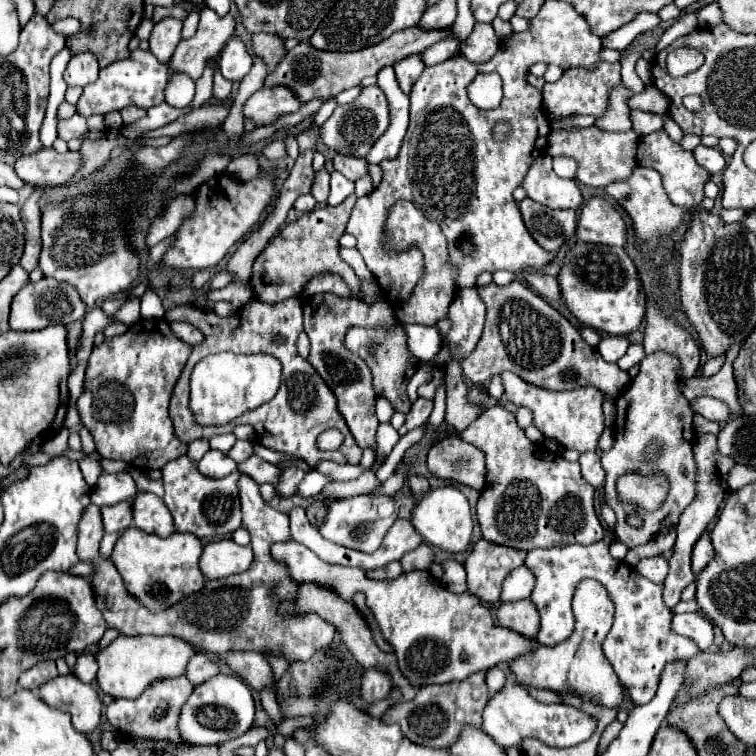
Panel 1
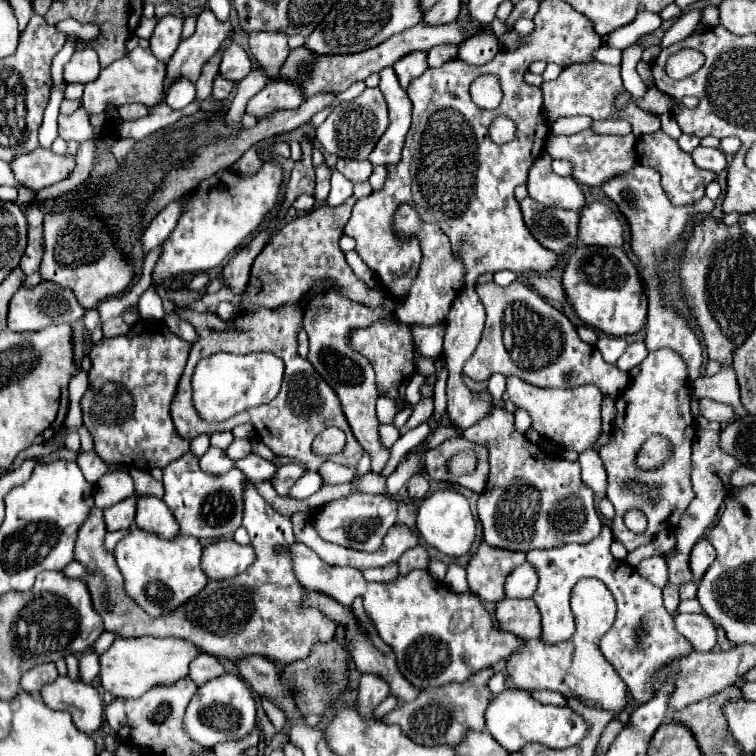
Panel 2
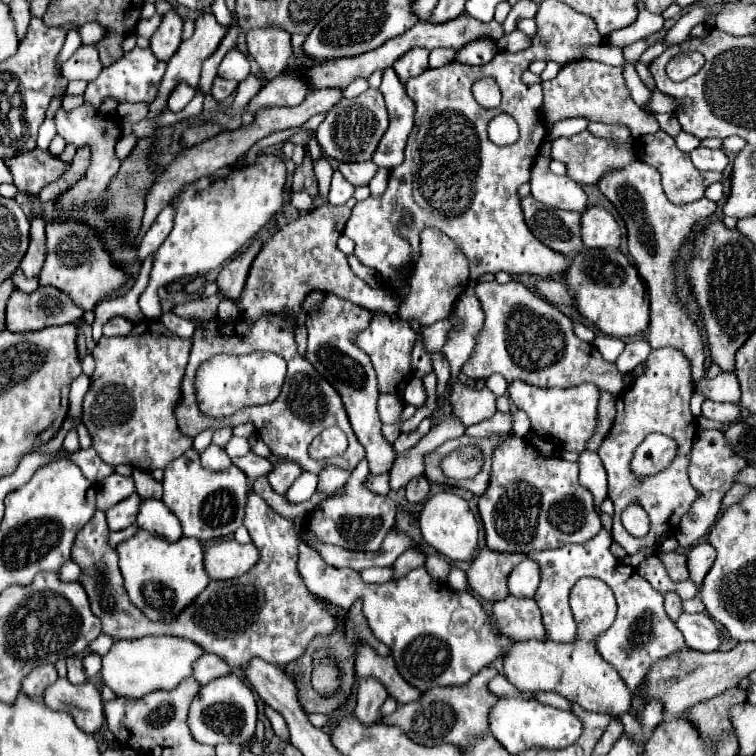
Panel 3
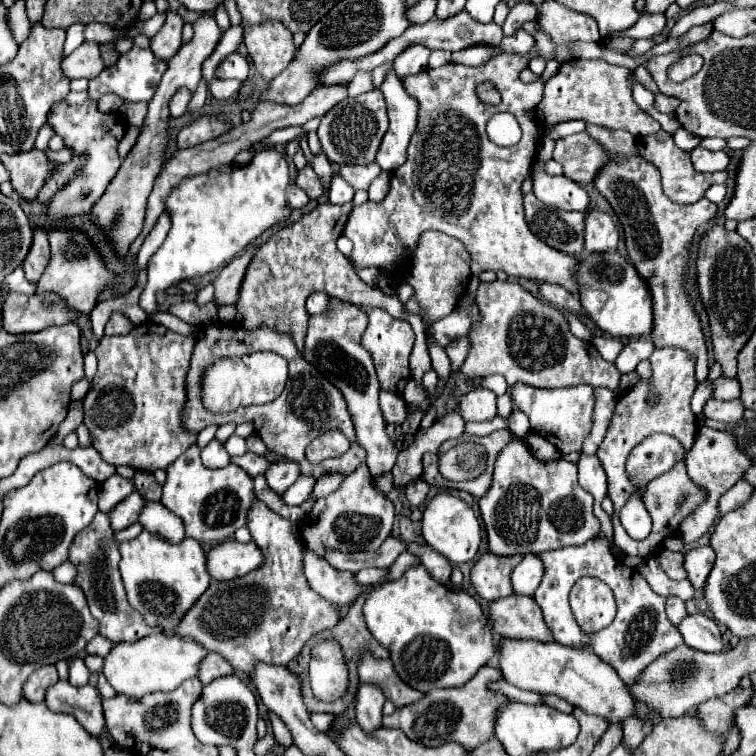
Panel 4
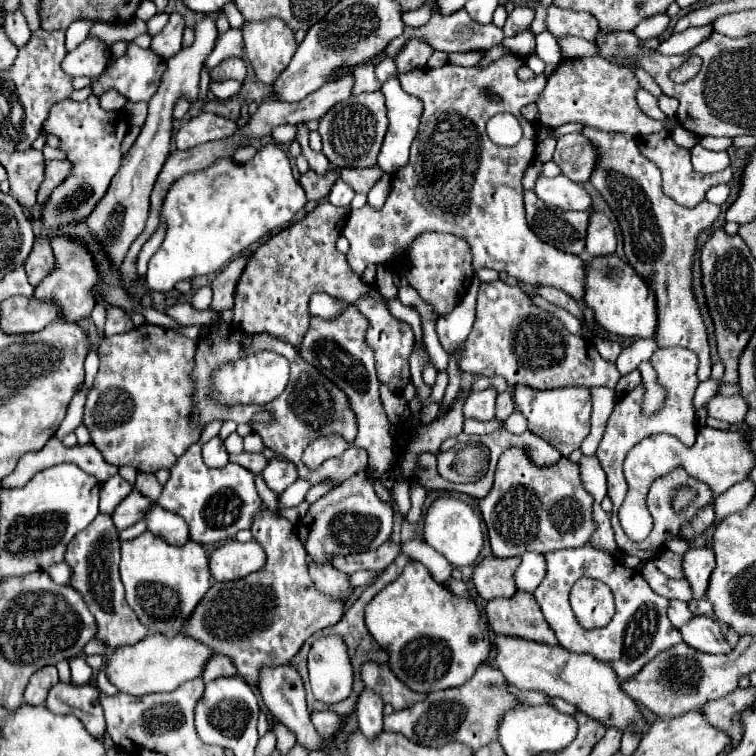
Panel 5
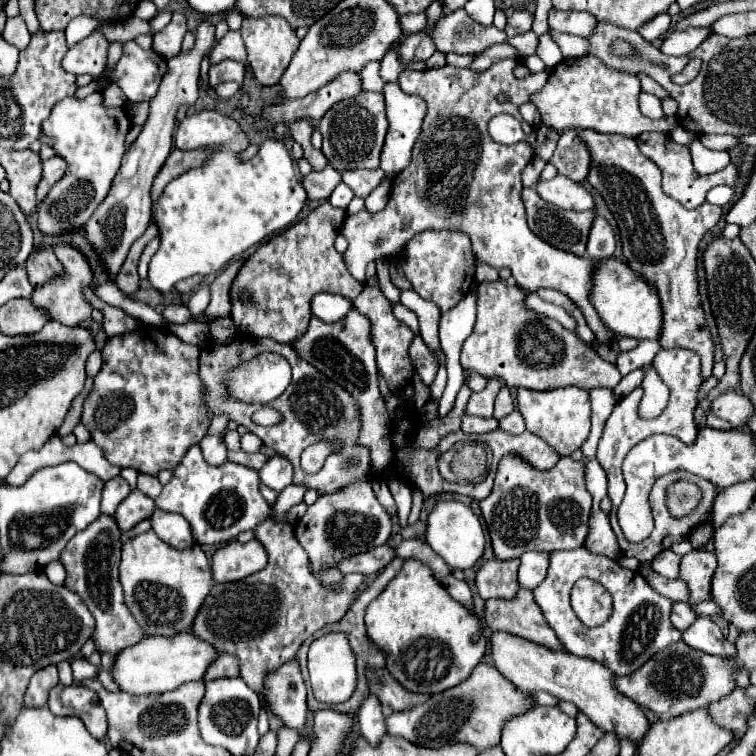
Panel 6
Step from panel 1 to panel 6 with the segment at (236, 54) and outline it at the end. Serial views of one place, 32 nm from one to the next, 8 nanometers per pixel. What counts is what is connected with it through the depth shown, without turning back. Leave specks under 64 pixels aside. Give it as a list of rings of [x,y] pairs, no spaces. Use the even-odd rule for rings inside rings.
[[[222,60],[220,64],[214,64],[208,70],[210,88],[216,88],[222,82],[238,82],[238,84],[242,84],[242,80],[244,80],[244,64],[240,64],[236,60]]]

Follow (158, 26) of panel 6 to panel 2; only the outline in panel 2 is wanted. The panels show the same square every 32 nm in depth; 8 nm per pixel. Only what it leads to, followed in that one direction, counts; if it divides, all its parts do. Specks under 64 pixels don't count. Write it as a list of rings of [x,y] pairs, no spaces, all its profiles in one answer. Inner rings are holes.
[[[142,18],[140,24],[138,24],[138,28],[136,28],[136,36],[140,36],[140,38],[150,38],[152,32],[154,32],[154,28],[156,28],[156,24],[158,24],[158,18],[150,18],[150,20]]]

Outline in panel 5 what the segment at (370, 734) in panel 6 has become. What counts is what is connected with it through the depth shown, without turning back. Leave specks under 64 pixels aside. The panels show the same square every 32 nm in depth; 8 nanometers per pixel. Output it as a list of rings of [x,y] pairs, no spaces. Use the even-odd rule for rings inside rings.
[[[366,688],[366,690],[360,694],[356,716],[358,716],[360,732],[362,732],[368,740],[374,740],[374,738],[378,738],[380,732],[384,732],[382,706],[384,706],[384,704],[382,704],[380,696],[376,696],[376,692],[372,692],[372,690]]]

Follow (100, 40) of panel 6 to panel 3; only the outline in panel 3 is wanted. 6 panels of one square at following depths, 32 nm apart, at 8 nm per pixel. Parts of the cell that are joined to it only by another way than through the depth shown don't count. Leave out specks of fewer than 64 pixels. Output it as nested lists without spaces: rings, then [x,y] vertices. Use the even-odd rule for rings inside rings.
[[[82,44],[64,64],[62,64],[62,76],[66,80],[94,80],[100,70],[102,70],[102,62],[98,58],[98,50],[94,44],[86,46]]]

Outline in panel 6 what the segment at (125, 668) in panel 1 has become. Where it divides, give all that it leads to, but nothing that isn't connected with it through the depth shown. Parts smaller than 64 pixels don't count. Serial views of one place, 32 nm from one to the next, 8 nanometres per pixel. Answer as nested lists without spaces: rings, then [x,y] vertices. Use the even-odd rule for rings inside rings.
[[[184,632],[174,638],[154,636],[144,638],[136,646],[126,648],[116,656],[112,676],[120,684],[122,692],[128,694],[162,694],[168,690],[176,690],[186,682],[202,680],[208,666],[218,658],[218,652],[206,640]]]

